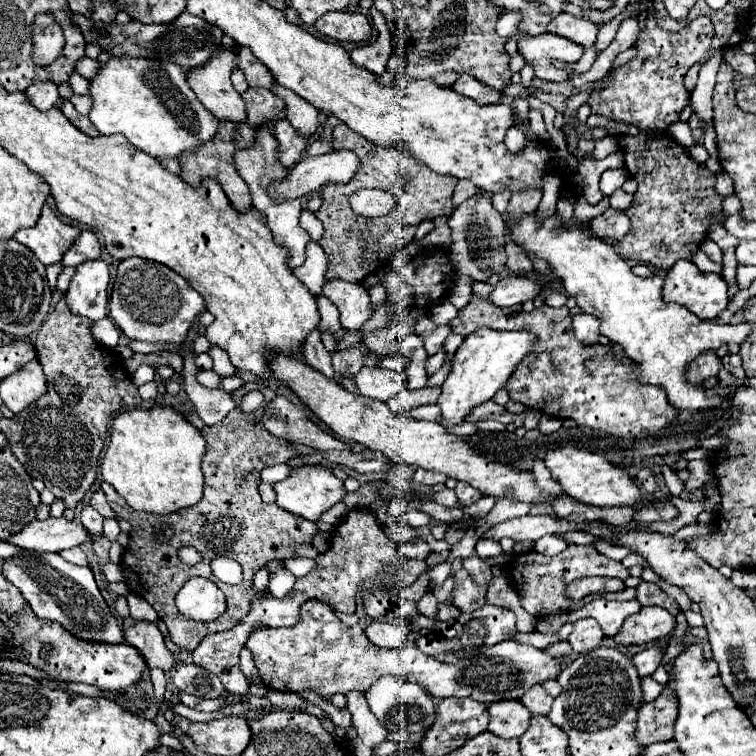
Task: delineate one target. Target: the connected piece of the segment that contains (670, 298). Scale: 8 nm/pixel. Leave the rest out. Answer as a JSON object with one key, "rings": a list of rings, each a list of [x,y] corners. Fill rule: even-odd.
{"rings":[[[690,260],[676,262],[668,270],[668,274],[664,278],[664,286],[662,286],[664,302],[676,302],[676,304],[688,308],[692,314],[696,314],[702,320],[716,320],[716,316],[728,306],[726,292],[728,292],[728,284],[724,282],[724,278],[720,274],[704,274]]]}

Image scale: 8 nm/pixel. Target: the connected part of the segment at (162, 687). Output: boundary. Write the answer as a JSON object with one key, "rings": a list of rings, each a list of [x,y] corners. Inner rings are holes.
{"rings":[[[150,670],[150,680],[154,684],[154,696],[158,702],[164,702],[164,692],[166,692],[166,674],[160,670]]]}

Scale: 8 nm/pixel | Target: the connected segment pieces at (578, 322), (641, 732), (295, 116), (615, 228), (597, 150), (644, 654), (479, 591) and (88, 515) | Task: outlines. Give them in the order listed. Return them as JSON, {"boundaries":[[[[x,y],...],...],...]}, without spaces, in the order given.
{"boundaries":[[[[576,314],[574,316],[574,334],[584,344],[596,344],[600,338],[600,320],[588,314]]],[[[664,686],[664,694],[660,694],[650,704],[644,704],[638,710],[638,728],[636,740],[642,746],[650,746],[652,742],[674,738],[676,724],[676,698],[672,698],[672,690]]],[[[274,86],[274,94],[278,94],[280,98],[284,98],[286,102],[286,118],[292,124],[294,130],[298,130],[298,134],[304,134],[306,138],[312,136],[318,128],[318,112],[316,108],[312,108],[304,98],[300,98],[298,94],[294,94],[292,90],[284,88],[284,86]]],[[[608,208],[604,214],[596,216],[590,224],[588,230],[596,234],[596,238],[606,238],[606,240],[618,240],[622,238],[630,228],[630,220],[622,210],[612,210]]],[[[610,135],[606,136],[602,140],[596,141],[592,152],[592,158],[595,160],[602,160],[611,153],[618,151],[618,145],[615,142],[615,138]]],[[[662,644],[662,646],[650,646],[650,648],[638,652],[638,654],[632,658],[632,662],[634,662],[640,678],[654,674],[654,670],[660,666],[660,662],[662,662],[662,658],[664,658],[664,654],[666,654],[666,648],[668,648],[666,644]]],[[[464,568],[456,570],[452,578],[456,580],[456,588],[452,592],[452,604],[460,612],[474,612],[486,604],[486,590],[488,590],[486,584],[476,584]]],[[[84,506],[84,510],[80,512],[80,522],[82,522],[82,526],[90,534],[94,534],[94,536],[102,534],[102,522],[104,522],[104,518],[92,506]]]]}

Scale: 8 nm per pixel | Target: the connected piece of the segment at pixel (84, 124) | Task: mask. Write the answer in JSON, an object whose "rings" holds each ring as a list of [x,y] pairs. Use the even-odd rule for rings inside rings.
{"rings":[[[64,102],[62,112],[64,112],[66,118],[68,118],[76,128],[80,128],[84,134],[88,134],[88,136],[98,136],[98,134],[100,134],[100,132],[94,128],[94,124],[88,120],[88,116],[82,116],[82,114],[72,106],[72,102]]]}

